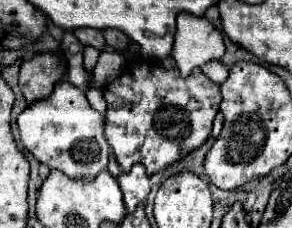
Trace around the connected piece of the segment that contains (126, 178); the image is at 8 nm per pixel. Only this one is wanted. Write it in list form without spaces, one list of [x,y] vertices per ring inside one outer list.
[[[134,164],[130,172],[122,172],[118,176],[118,184],[120,184],[120,190],[124,194],[126,212],[134,212],[136,206],[142,204],[150,192],[148,174],[146,174],[144,166],[140,166],[140,164]]]

